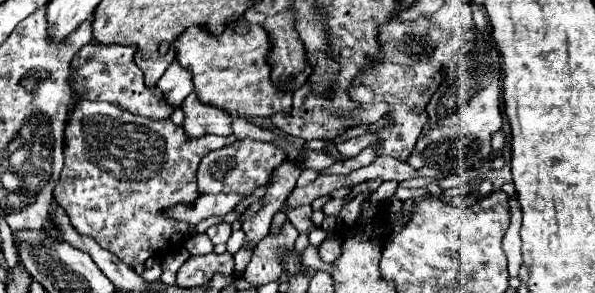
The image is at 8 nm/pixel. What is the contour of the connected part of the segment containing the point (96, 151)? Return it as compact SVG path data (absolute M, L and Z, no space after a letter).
M77 103L65 129L65 167L53 195L69 215L71 225L75 225L81 235L95 239L103 249L115 253L125 265L137 267L143 265L149 257L163 255L169 239L187 239L191 235L189 225L161 217L161 209L175 203L195 201L199 197L195 171L201 157L213 149L227 147L233 141L233 135L203 135L197 139L187 139L183 127L173 125L169 119L151 121L149 117L127 113L127 109L119 109L111 103Z

